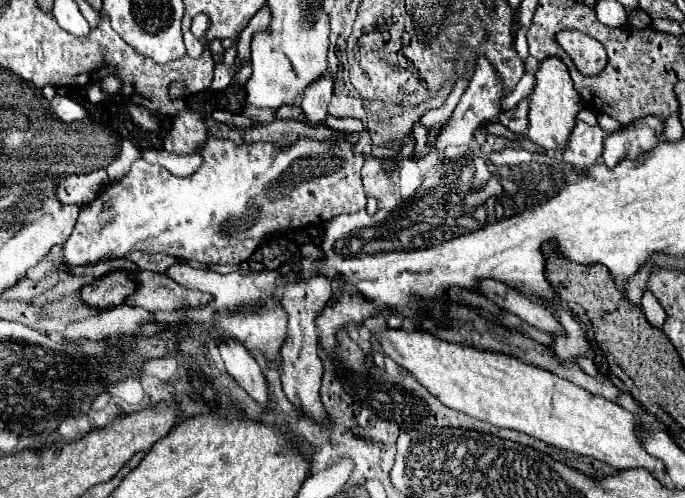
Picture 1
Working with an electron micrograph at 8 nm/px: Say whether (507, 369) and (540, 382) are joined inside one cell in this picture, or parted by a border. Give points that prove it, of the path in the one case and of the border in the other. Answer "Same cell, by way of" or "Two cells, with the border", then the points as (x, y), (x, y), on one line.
Same cell, by way of (524, 380)

